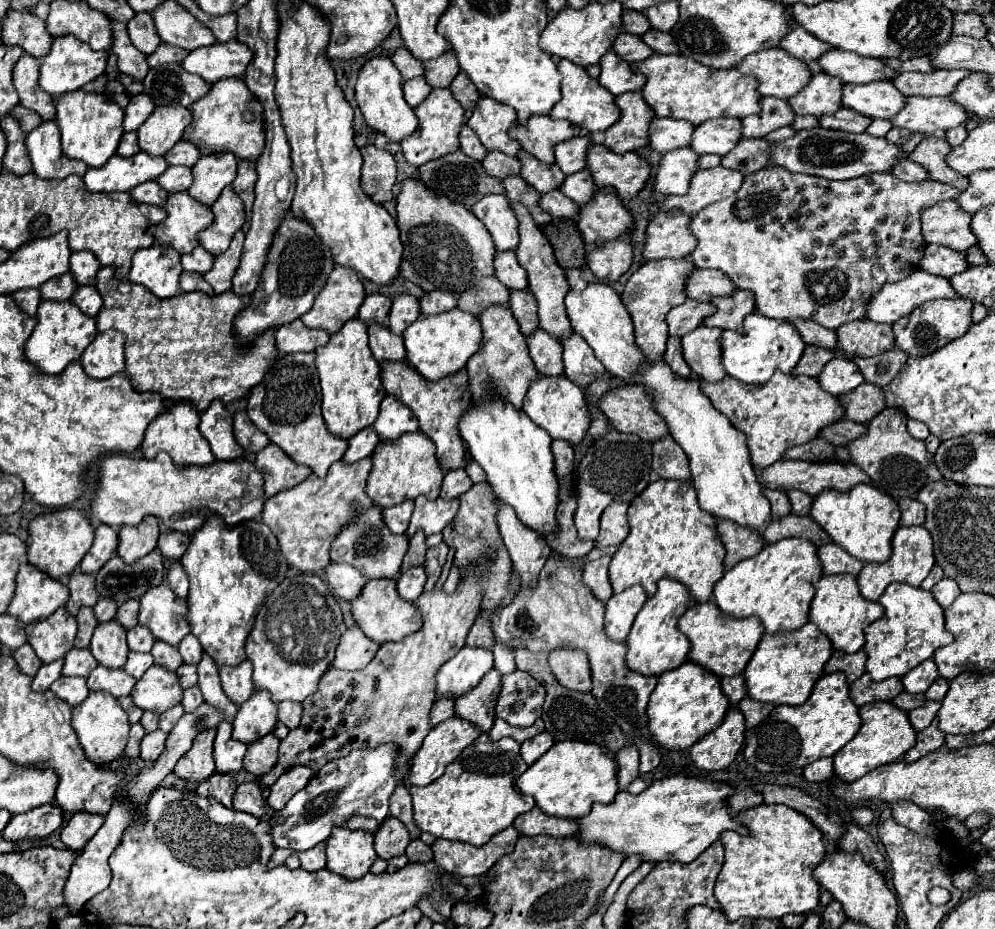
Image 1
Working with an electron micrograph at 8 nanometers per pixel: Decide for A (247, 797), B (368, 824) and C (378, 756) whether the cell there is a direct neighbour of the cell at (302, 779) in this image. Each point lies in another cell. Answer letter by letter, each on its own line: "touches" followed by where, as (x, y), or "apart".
A: touches (266, 799)
B: apart
C: touches (308, 781)

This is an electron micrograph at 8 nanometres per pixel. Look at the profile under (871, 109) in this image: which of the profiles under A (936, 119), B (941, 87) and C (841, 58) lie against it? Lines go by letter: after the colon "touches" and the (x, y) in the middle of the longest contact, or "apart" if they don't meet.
A: touches (901, 108)
B: touches (898, 89)
C: touches (869, 82)

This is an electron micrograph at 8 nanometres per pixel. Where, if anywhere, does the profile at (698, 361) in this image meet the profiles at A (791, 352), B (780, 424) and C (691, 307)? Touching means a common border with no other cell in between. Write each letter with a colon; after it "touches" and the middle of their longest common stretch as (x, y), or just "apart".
A: touches (720, 355)
B: touches (709, 381)
C: touches (691, 330)

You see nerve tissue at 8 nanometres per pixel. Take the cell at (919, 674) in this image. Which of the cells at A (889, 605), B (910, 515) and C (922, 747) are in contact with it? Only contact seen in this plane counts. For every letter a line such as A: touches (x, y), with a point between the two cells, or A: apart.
A: touches (917, 665)
B: apart
C: apart

